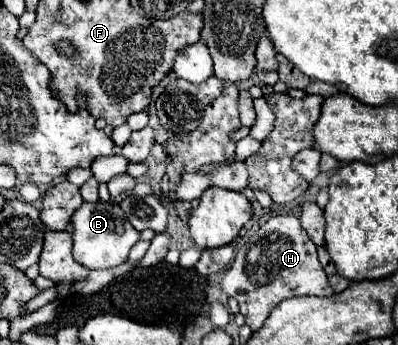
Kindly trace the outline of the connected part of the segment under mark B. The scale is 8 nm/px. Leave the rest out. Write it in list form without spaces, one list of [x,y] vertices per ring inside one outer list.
[[[96,201],[96,203],[82,203],[80,209],[74,211],[72,219],[72,257],[76,263],[84,265],[86,269],[110,269],[118,267],[126,261],[130,249],[140,239],[140,233],[130,225],[122,209],[112,201]]]

